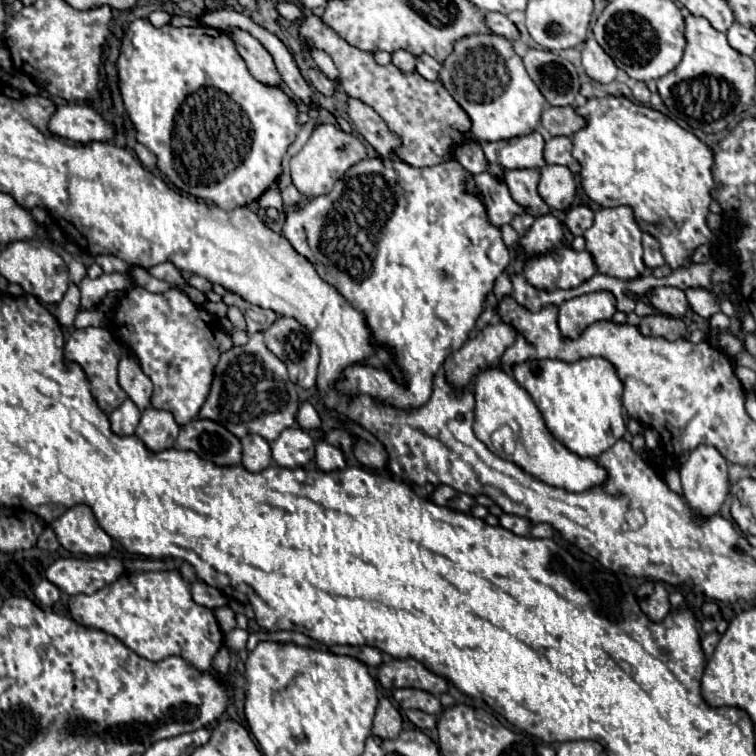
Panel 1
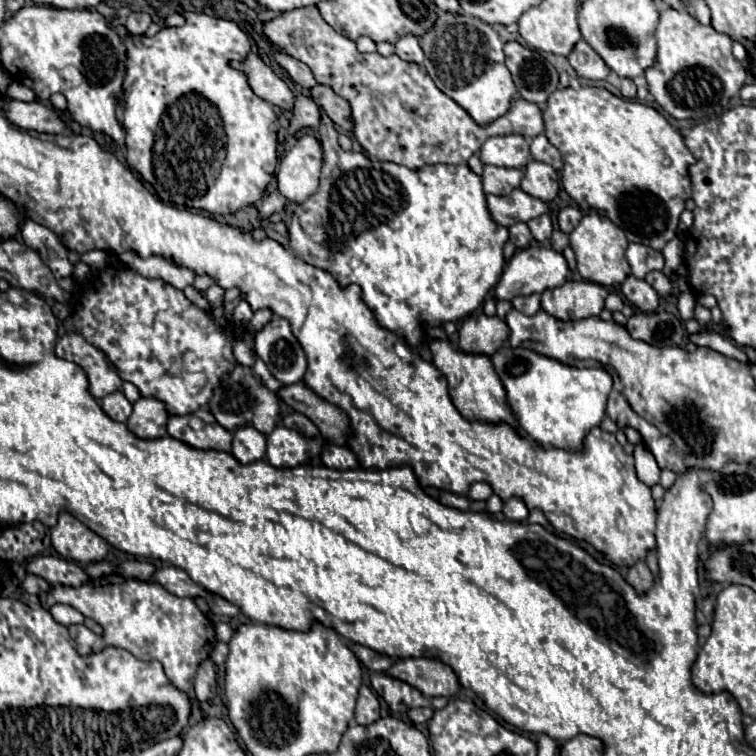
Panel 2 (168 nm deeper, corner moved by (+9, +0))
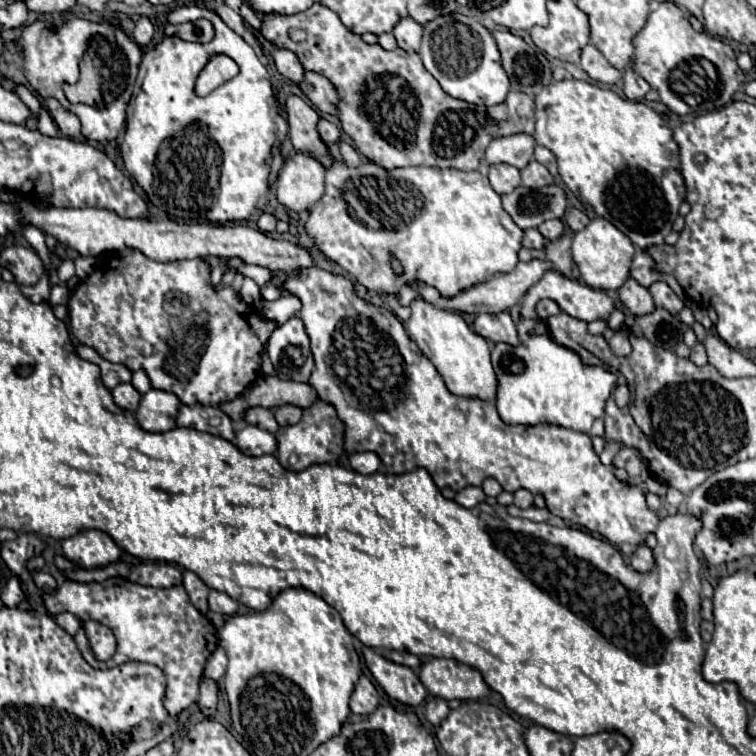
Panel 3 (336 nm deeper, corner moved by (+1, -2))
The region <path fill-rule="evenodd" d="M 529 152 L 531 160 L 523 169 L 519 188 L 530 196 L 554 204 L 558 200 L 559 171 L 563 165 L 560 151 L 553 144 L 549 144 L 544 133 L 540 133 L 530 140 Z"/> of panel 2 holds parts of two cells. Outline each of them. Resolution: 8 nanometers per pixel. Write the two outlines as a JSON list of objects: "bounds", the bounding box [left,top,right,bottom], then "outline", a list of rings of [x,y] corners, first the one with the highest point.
[{"bounds":[529,133,563,171],"outline":[[[540,133],[530,140],[529,152],[531,159],[550,164],[556,171],[561,170],[563,161],[561,160],[560,151],[557,151],[553,144],[549,144],[549,140],[544,133]]]},{"bounds":[519,159,559,204],"outline":[[[531,159],[525,165],[519,188],[530,196],[554,204],[558,200],[559,187],[559,171],[554,170],[550,164]]]}]

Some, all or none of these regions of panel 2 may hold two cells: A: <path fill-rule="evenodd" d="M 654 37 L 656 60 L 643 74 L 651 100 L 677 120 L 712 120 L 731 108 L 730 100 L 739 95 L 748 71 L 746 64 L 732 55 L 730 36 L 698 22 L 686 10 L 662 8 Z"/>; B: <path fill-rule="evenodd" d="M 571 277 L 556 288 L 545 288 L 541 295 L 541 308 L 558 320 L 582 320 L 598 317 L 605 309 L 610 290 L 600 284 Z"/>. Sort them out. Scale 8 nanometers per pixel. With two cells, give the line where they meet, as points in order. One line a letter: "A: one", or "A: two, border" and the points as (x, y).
A: one
B: one

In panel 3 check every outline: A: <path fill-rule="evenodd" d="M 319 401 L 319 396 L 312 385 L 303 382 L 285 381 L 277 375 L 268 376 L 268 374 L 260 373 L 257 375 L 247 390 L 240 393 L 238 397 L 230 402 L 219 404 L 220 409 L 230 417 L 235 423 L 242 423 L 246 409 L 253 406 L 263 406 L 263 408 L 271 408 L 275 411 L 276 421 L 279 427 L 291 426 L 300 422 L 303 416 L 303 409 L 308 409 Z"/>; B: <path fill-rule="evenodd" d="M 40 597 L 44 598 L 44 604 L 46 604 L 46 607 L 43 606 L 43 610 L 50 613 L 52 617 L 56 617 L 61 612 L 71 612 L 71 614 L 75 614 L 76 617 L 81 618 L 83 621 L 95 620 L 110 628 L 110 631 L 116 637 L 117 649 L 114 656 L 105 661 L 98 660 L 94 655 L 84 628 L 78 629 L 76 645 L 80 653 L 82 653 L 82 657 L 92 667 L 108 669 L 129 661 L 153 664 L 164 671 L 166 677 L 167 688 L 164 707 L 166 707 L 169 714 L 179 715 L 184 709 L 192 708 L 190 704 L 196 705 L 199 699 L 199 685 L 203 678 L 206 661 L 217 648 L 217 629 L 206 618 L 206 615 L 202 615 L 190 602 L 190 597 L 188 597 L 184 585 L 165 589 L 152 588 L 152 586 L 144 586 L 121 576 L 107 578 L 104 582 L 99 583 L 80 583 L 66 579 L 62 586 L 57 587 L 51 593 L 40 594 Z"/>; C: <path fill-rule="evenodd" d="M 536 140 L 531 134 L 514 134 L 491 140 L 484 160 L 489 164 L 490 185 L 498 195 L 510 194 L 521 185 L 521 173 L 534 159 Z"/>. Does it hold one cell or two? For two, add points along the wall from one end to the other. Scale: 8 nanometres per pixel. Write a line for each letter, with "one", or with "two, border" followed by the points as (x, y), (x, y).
A: two, border (302, 409), (298, 405), (287, 403), (279, 405), (274, 410)
B: one
C: two, border (489, 165), (509, 163), (519, 170)

